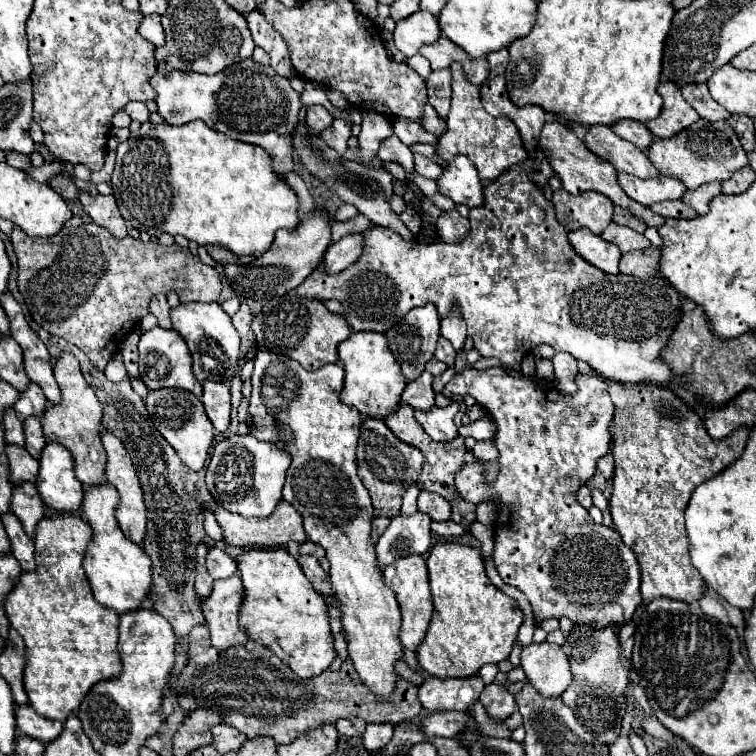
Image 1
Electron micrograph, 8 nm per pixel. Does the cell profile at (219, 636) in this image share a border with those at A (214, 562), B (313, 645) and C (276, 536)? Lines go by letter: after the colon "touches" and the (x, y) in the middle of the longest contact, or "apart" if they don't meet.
A: touches (226, 577)
B: touches (240, 606)
C: apart

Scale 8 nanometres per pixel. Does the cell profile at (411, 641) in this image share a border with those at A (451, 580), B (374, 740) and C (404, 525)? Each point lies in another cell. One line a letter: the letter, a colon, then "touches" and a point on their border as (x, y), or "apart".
A: touches (432, 604)
B: apart
C: touches (401, 557)

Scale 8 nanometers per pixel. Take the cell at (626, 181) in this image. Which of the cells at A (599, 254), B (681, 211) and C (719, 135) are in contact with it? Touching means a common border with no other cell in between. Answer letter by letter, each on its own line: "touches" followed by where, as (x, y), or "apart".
A: apart
B: touches (665, 199)
C: touches (675, 179)

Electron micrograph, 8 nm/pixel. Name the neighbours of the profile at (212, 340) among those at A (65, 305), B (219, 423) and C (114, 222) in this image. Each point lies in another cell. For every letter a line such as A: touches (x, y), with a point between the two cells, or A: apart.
A: touches (198, 301)
B: touches (216, 381)
C: apart

